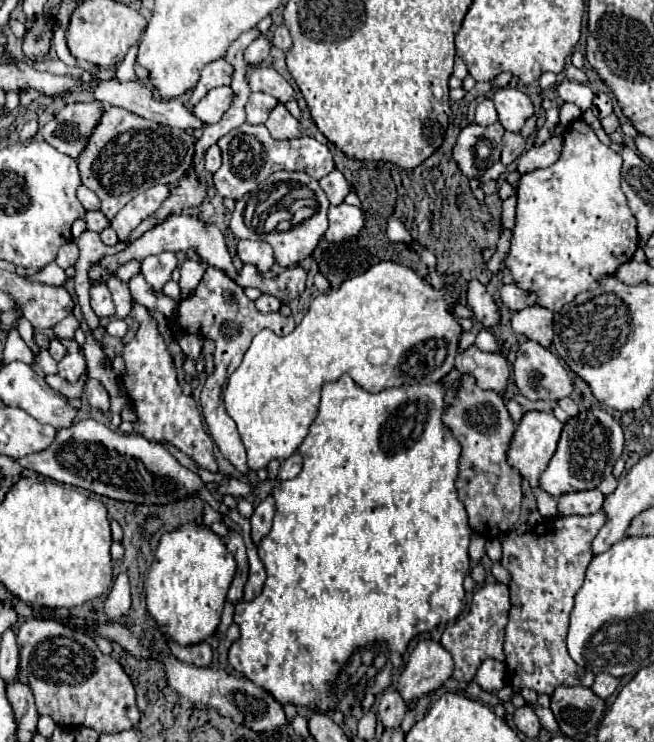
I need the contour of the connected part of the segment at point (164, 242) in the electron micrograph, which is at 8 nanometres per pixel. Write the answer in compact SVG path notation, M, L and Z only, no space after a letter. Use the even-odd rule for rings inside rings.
M182 213L182 215L172 215L170 219L166 219L164 223L156 225L154 229L146 231L138 241L132 241L128 243L128 247L124 251L120 251L118 255L114 257L104 257L102 259L102 265L108 267L110 271L116 271L122 263L130 261L130 259L146 259L148 255L158 255L162 251L194 251L206 265L210 267L216 267L224 273L228 273L230 277L236 277L236 269L232 265L232 259L230 259L230 253L228 253L228 247L226 247L226 241L224 241L224 235L222 231L214 225L214 223L206 223L202 221L196 213Z

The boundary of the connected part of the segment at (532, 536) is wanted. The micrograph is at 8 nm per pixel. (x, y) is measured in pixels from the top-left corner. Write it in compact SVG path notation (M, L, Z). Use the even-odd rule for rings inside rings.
M598 511L588 517L572 515L542 521L530 531L516 535L510 531L500 537L502 565L510 571L510 619L506 627L506 667L508 683L514 691L524 687L536 693L552 695L558 685L590 687L594 675L578 667L566 651L568 617L574 607L574 595L586 573L586 561L592 559L590 543L606 523L606 513Z

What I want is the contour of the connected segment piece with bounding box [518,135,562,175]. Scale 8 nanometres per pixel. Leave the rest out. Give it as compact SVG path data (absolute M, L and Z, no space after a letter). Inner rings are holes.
M554 135L546 143L532 147L530 151L526 151L518 157L518 173L524 175L538 167L548 167L548 165L556 163L560 157L560 151L562 151L562 135Z

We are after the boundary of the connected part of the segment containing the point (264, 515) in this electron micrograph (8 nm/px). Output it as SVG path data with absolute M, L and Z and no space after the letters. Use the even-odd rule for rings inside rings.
M266 497L254 509L254 515L250 517L250 523L252 523L252 541L254 541L256 547L270 533L270 529L272 529L272 517L274 517L274 499Z

